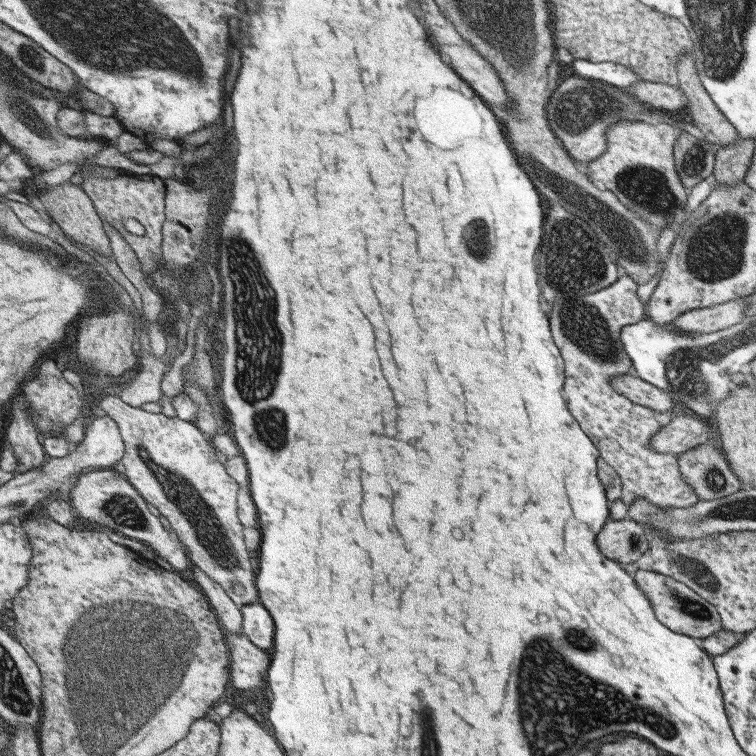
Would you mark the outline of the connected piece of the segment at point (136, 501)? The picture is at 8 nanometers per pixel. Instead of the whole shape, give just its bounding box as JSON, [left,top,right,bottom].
[69,468,189,570]

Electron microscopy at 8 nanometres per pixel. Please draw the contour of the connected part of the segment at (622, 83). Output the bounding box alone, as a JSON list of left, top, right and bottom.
[571,59,641,88]

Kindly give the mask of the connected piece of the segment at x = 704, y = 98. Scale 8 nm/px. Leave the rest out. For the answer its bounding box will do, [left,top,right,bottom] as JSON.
[677,53,738,146]

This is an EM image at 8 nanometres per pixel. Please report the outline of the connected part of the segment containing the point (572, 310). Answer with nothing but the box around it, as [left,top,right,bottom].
[549,275,699,509]

